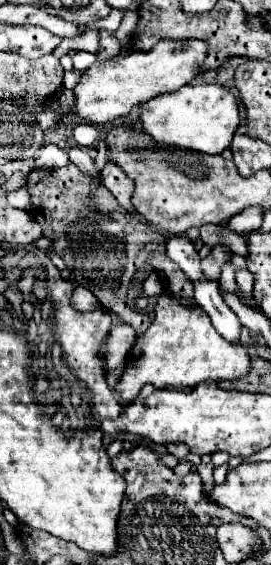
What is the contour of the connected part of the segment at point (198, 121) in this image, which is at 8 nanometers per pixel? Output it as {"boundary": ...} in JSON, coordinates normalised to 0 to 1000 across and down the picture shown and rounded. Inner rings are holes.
{"boundary":[[[686,150],[664,161],[590,168],[546,182],[509,186],[524,232],[554,239],[576,253],[642,257],[672,264],[708,264],[738,271],[819,271],[849,260],[856,239],[886,218],[871,172],[819,150]]]}

